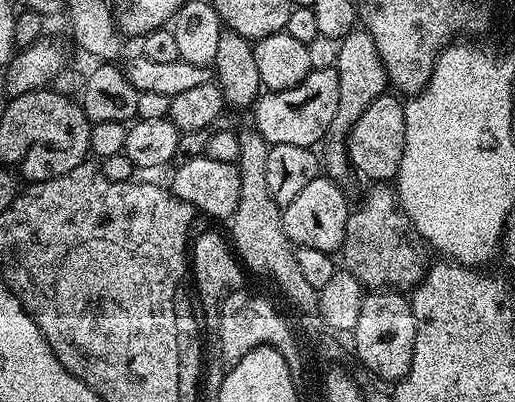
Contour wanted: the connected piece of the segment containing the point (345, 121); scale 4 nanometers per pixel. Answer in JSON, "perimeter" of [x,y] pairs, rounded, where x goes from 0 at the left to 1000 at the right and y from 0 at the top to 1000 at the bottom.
{"perimeter":[[[703,70],[678,77],[662,97],[649,169],[654,189],[660,192],[656,201],[658,241],[654,279],[649,281],[645,306],[639,308],[635,323],[639,341],[633,346],[631,361],[635,358],[637,403],[633,393],[631,423],[645,445],[666,448],[666,440],[678,433],[670,361],[674,328],[685,318],[685,308],[693,308],[693,299],[701,299],[709,269],[717,269],[717,259],[724,259],[728,244],[736,244],[748,231],[755,206],[744,152],[732,129],[732,109],[724,109],[724,90],[715,75]]]}

